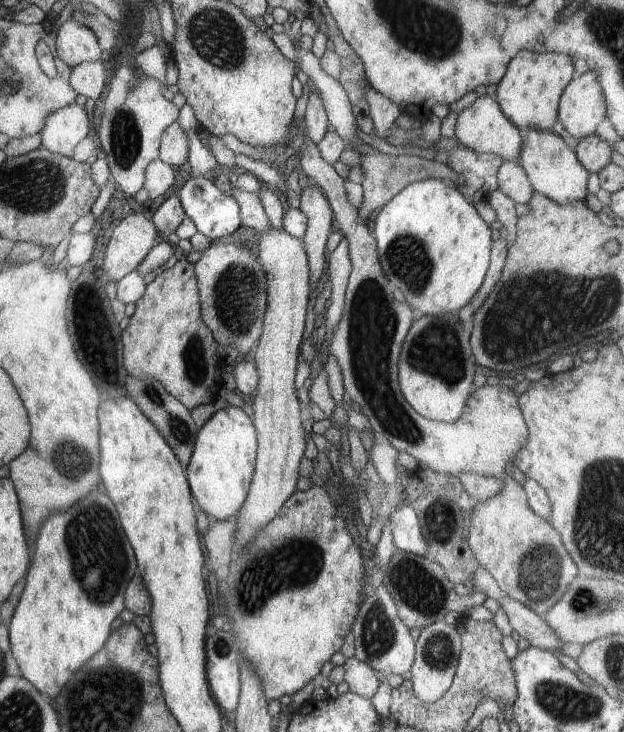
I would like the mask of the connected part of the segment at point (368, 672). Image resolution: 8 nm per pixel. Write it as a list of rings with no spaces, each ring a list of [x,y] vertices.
[[[354,658],[344,660],[343,681],[347,683],[348,690],[364,699],[370,699],[375,694],[379,682],[375,671],[366,664],[355,661]]]

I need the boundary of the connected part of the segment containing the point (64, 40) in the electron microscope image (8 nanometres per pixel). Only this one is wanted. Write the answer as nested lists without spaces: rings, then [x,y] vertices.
[[[71,18],[56,29],[52,49],[54,56],[59,57],[71,68],[83,61],[97,61],[101,56],[101,50],[93,32],[87,25],[81,25]]]

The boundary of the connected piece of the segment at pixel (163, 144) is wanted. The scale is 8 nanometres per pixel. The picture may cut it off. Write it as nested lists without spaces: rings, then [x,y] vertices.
[[[177,121],[162,130],[158,159],[171,166],[181,166],[188,160],[188,138]]]

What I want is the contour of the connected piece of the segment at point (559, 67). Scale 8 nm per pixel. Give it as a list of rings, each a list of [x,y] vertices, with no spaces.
[[[519,51],[496,84],[495,101],[501,112],[523,133],[527,129],[549,130],[558,120],[558,100],[565,85],[575,76],[572,58],[563,53]]]

